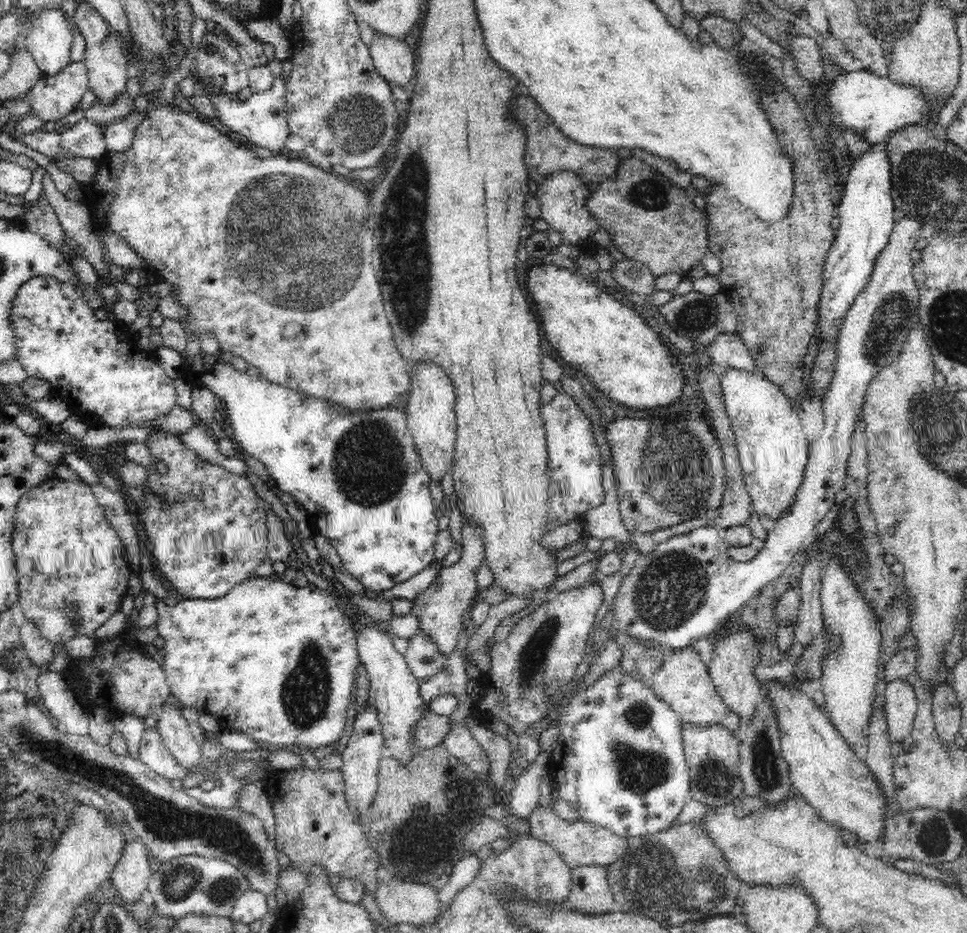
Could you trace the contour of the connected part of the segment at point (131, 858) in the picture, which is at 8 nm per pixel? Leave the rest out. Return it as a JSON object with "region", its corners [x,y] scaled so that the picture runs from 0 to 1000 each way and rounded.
{"region":[[[140,897],[128,906],[124,922],[119,928],[118,941],[114,947],[121,954],[120,959],[126,968],[139,967],[144,970],[147,956],[153,952],[157,932],[151,908]]]}

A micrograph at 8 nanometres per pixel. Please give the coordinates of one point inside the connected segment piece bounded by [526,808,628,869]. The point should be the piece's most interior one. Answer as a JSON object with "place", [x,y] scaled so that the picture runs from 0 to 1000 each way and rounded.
{"place":[599,904]}

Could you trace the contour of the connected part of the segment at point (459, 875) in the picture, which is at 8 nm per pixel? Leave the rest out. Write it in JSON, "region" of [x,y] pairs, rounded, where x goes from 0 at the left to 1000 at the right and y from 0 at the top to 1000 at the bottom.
{"region":[[[482,915],[478,917],[478,922],[472,926],[465,943],[461,945],[455,954],[456,977],[458,979],[467,962],[474,958],[475,955],[482,952],[482,947],[487,946],[496,932],[496,924],[498,924],[498,916]]]}

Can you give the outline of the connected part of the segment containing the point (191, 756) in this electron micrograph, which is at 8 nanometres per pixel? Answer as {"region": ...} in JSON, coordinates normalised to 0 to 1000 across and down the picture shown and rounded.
{"region":[[[170,751],[161,767],[161,781],[181,817],[188,825],[201,825],[210,811],[208,797],[201,779],[190,770],[188,760],[182,760]]]}

